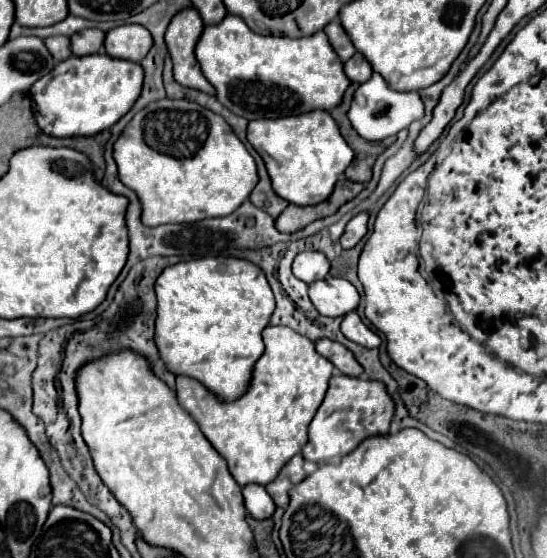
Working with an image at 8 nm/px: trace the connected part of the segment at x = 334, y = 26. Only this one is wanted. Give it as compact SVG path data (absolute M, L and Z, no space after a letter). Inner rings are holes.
M331 20L323 30L325 30L325 34L329 38L329 44L335 50L335 54L341 58L341 62L347 62L355 54L355 48L353 48L347 32L339 24L339 20Z

